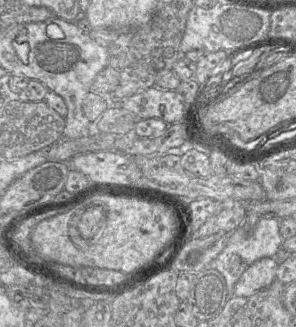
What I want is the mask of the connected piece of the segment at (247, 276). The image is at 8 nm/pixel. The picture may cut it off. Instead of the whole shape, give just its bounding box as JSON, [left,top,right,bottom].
[234,258,279,296]

